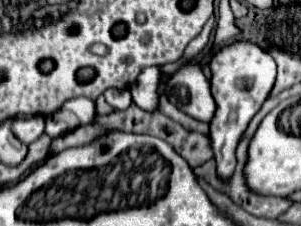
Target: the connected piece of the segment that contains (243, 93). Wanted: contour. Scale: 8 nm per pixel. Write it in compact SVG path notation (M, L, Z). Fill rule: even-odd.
M235 41L231 45L221 47L209 59L209 69L211 69L211 95L217 105L215 115L209 123L217 161L217 177L229 181L235 171L235 147L243 131L247 129L251 117L261 109L263 101L269 97L277 75L277 65L273 57L259 45L249 41Z

